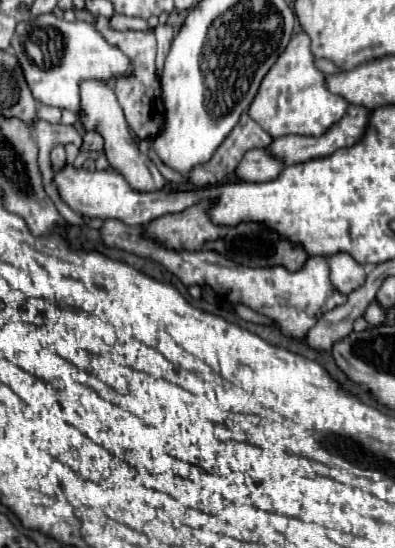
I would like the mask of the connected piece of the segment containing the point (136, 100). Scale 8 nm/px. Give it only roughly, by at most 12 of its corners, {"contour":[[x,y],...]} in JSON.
{"contour":[[96,29],[134,61],[134,77],[114,81],[138,139],[156,137],[160,81],[154,71],[152,31]]}

